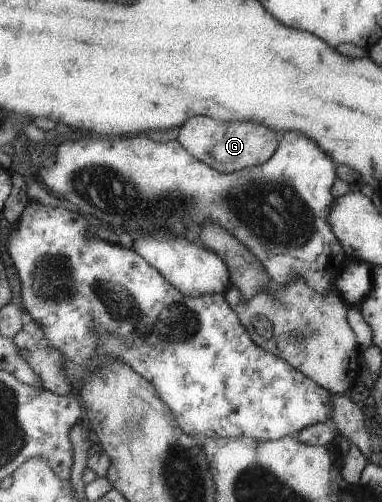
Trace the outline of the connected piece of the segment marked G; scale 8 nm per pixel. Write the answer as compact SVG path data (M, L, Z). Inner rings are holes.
M191 117L177 130L176 140L193 157L223 174L264 163L273 155L279 143L277 133L273 133L269 127L263 127L261 123L247 123L247 121L235 121L225 125L209 117Z

